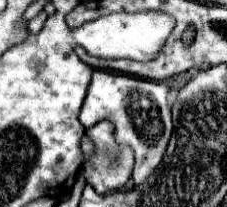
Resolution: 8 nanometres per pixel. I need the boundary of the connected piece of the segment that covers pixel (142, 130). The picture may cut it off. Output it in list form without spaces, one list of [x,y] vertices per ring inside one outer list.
[[[93,70],[93,78],[79,114],[83,126],[91,126],[101,120],[109,120],[115,126],[115,140],[123,146],[129,146],[135,154],[133,164],[133,182],[141,184],[147,176],[159,166],[167,142],[173,132],[171,108],[167,102],[169,86],[155,80],[145,80],[111,70]]]

